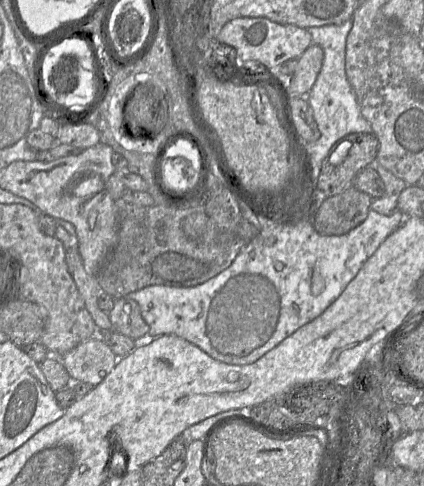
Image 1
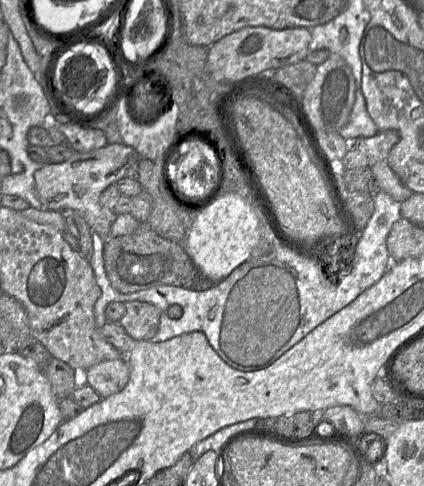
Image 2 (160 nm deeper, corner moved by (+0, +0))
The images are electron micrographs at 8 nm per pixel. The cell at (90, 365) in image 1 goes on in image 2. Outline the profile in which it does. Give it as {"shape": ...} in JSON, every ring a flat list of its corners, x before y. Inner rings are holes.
{"shape":[[126,358,101,361,86,370,86,382,102,398,125,388,129,381,129,366]]}

